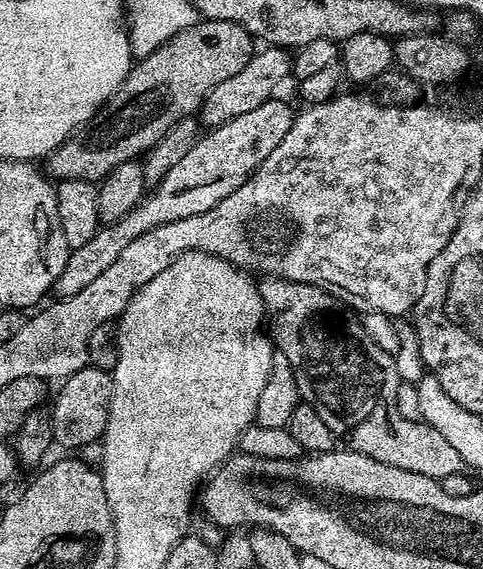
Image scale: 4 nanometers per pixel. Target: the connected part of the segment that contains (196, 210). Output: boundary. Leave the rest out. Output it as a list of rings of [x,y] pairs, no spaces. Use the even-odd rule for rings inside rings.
[[[280,98],[269,99],[261,106],[255,107],[247,114],[239,114],[225,125],[219,125],[206,131],[206,136],[201,136],[169,169],[161,180],[157,189],[141,197],[141,201],[134,206],[126,216],[116,224],[106,224],[98,228],[95,238],[83,246],[72,249],[67,258],[67,266],[63,266],[63,274],[53,283],[53,292],[58,297],[64,298],[79,294],[88,284],[95,282],[115,258],[139,234],[147,234],[155,226],[170,224],[183,218],[191,218],[195,214],[203,214],[211,210],[231,190],[239,190],[243,182],[253,171],[261,165],[283,142],[283,134],[293,125],[294,109],[289,109]]]

